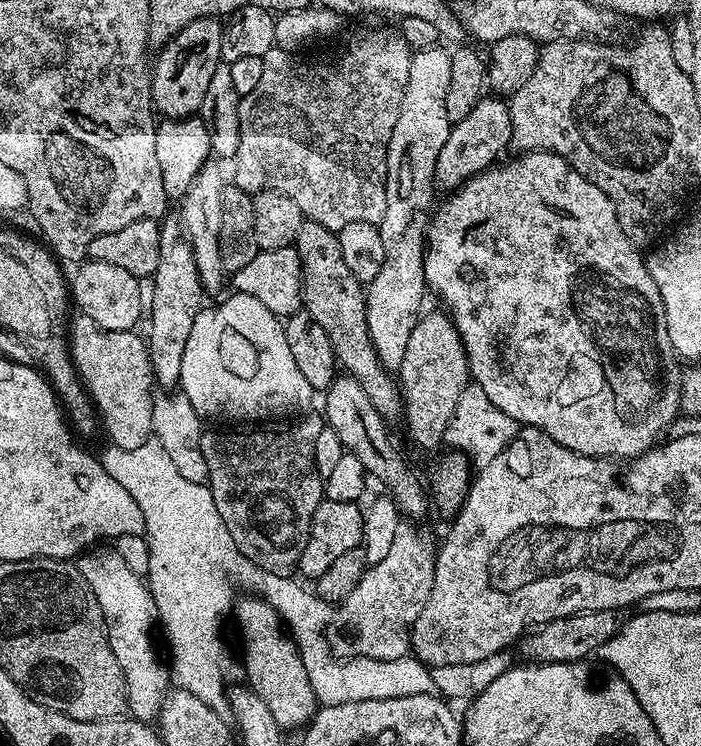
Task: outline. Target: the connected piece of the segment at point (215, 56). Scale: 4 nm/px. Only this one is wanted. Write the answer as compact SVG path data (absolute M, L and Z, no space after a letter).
M219 19L195 20L159 49L160 57L157 60L155 57L150 75L152 106L161 117L186 120L199 113L202 102L206 98L206 89L210 87L210 78L214 78L218 66L222 63L220 51L223 33Z

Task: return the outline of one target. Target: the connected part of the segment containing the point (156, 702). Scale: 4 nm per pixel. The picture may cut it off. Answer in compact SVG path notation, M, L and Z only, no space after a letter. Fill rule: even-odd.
M96 546L85 551L75 561L75 565L82 578L86 578L90 590L94 590L98 606L102 606L109 646L125 678L127 711L131 719L155 721L170 688L170 672L152 645L152 631L158 625L158 609L152 597L152 589L138 574L134 574L134 570L128 569L127 563L112 546Z

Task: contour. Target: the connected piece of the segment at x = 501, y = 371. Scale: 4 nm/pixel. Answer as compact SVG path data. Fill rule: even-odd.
M525 152L519 158L520 160L512 160L509 164L505 162L497 163L486 172L479 172L476 177L469 180L461 188L455 189L451 193L452 196L444 205L437 207L430 217L428 225L428 234L426 237L426 251L424 253L424 277L431 291L436 291L440 295L440 300L445 304L447 315L452 318L452 325L456 331L460 333L460 340L464 344L464 349L468 355L468 371L471 379L486 392L486 397L490 398L490 402L498 407L504 414L508 414L510 418L517 421L520 426L537 428L538 431L546 433L550 438L554 438L554 442L558 442L562 446L566 446L566 450L576 452L579 456L592 456L595 458L619 458L621 461L628 462L633 458L641 456L642 453L648 451L657 443L656 436L663 437L667 433L668 427L677 420L681 415L680 410L680 377L682 375L681 365L678 363L678 357L672 350L672 343L666 334L666 314L662 306L662 294L658 294L658 286L654 282L654 278L650 278L650 270L646 263L645 257L642 255L641 249L630 242L630 238L626 238L626 234L622 230L622 226L616 217L614 210L614 202L610 202L610 198L606 198L606 194L602 194L602 190L598 190L598 186L594 186L586 178L582 178L582 174L578 174L578 170L574 170L568 163L558 154L553 152Z

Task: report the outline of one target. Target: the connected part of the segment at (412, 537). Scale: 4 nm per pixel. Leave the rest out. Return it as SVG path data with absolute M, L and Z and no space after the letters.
M402 522L382 562L364 572L362 582L350 590L328 624L328 648L340 660L402 660L410 652L410 637L418 614L430 598L436 569L432 540L412 522Z

